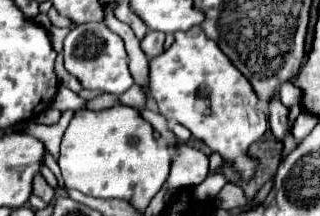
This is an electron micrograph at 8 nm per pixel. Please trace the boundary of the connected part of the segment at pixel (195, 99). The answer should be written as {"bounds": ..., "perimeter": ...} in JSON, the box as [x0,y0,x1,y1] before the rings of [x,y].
{"bounds":[149,27,267,179],"perimeter":[[[193,27],[189,31],[177,31],[175,33],[175,43],[159,57],[149,61],[151,65],[151,75],[149,75],[149,95],[157,103],[157,111],[165,119],[173,119],[187,127],[193,137],[201,139],[211,151],[219,153],[225,161],[233,161],[237,167],[235,171],[243,177],[249,179],[255,169],[255,161],[247,155],[247,149],[251,143],[259,141],[263,133],[267,131],[267,115],[259,107],[259,97],[253,93],[253,87],[249,81],[241,75],[241,71],[235,69],[235,65],[217,49],[217,45],[205,37],[201,27]]]}

